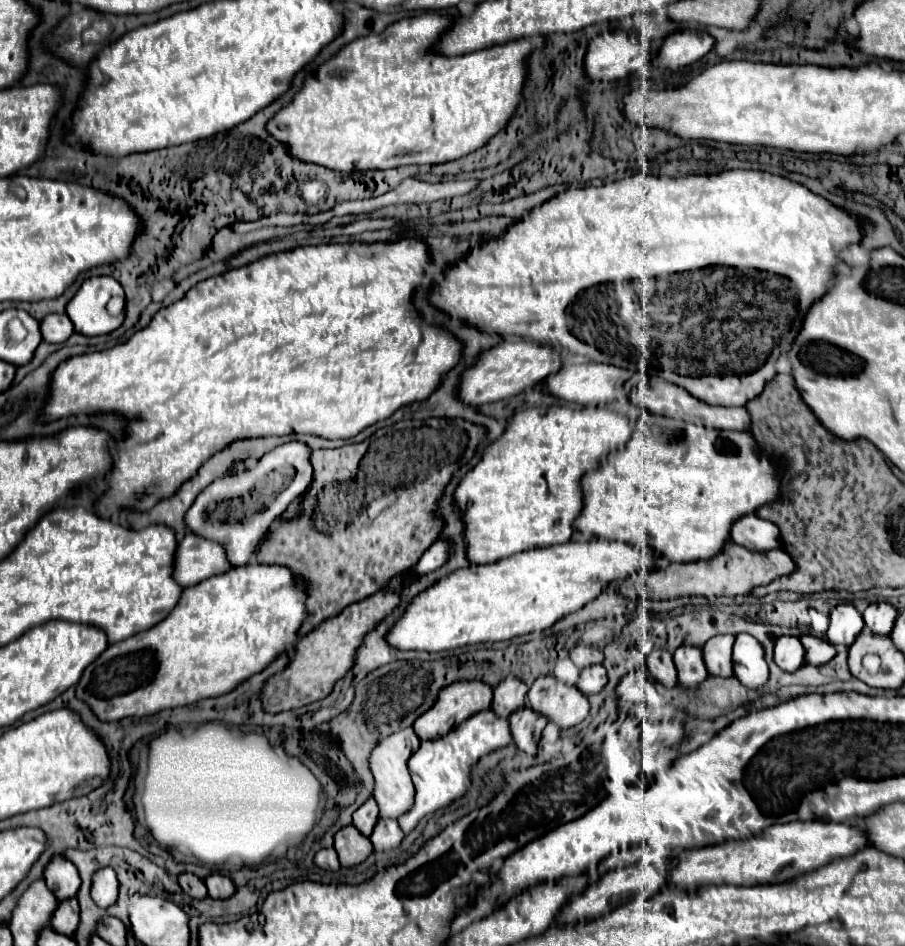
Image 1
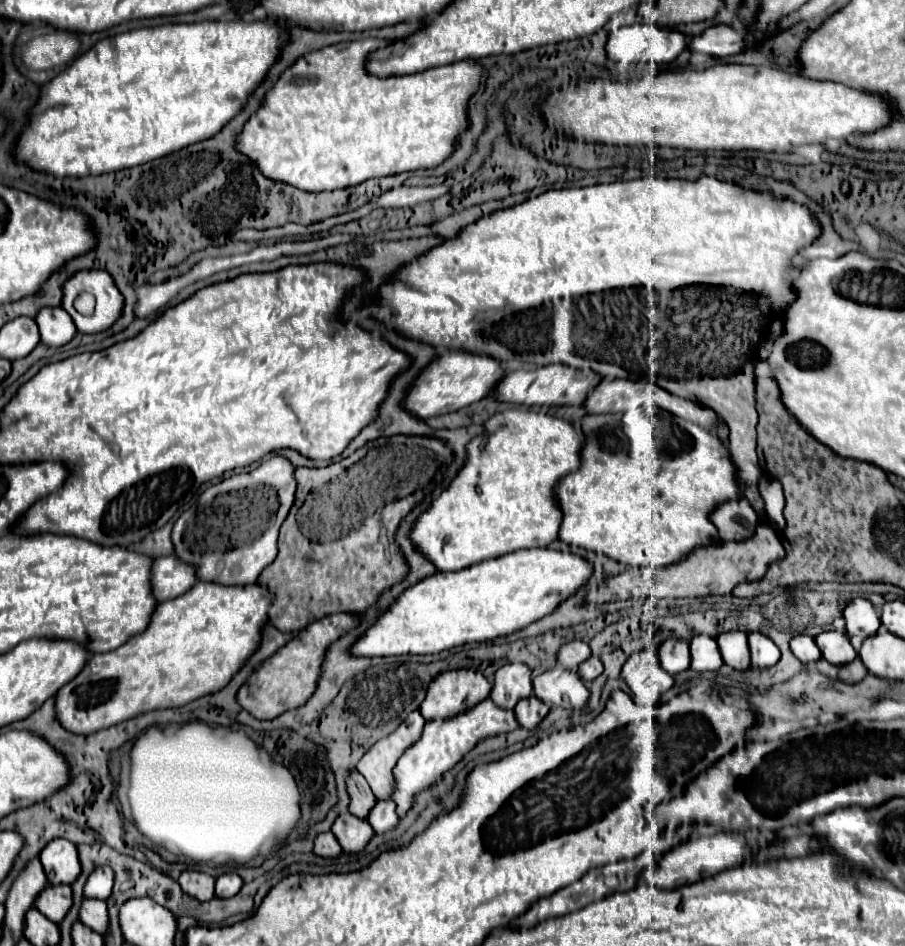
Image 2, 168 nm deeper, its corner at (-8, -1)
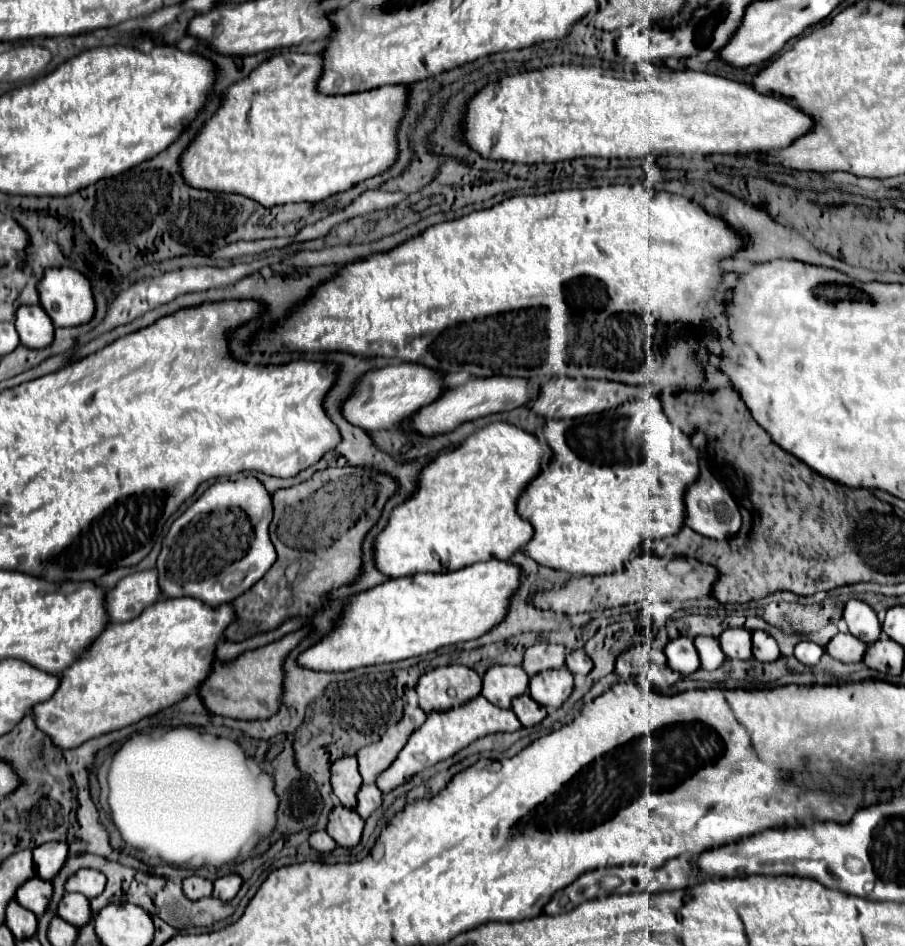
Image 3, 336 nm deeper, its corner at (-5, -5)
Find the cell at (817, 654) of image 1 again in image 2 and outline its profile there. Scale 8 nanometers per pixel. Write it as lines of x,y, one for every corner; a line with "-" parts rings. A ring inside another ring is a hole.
840,631
820,633
816,637
816,643
822,651
822,657
832,665
844,665
844,663
850,663
858,657
854,647
850,645
850,639

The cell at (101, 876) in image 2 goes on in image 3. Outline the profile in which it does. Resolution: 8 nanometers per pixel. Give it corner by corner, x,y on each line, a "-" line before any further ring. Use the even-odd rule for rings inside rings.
79,869
65,885
69,893
83,893
87,899
95,899
105,889
105,875
95,869

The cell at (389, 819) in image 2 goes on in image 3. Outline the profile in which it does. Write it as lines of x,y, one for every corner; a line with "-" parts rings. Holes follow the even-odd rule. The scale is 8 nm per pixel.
363,785
357,795
357,813
361,819
367,819
373,811
377,811
381,807
381,801
383,799
377,785

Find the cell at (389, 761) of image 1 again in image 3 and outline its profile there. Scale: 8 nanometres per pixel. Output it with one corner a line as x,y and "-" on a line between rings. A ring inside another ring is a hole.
409,699
403,719
397,725
389,727
377,743
369,747
361,747
357,751
359,773
363,777
363,785
375,783
377,775
383,773
397,759
399,751
405,747
411,733
417,731
425,723
427,715
419,709
419,705
411,705
411,703
417,703
417,699

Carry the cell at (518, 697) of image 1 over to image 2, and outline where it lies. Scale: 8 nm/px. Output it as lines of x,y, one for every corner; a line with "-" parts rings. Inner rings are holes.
524,663
502,665
494,673
494,685
490,699
502,709
514,709
516,703
532,695
530,669

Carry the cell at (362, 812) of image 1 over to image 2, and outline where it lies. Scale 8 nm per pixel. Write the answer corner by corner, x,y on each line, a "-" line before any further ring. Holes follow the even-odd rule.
350,771
346,777
346,789
350,795
350,805
348,805
350,813
360,819
366,819
366,815
370,813
370,807
374,807
376,803
376,797
370,791
366,779
358,771

